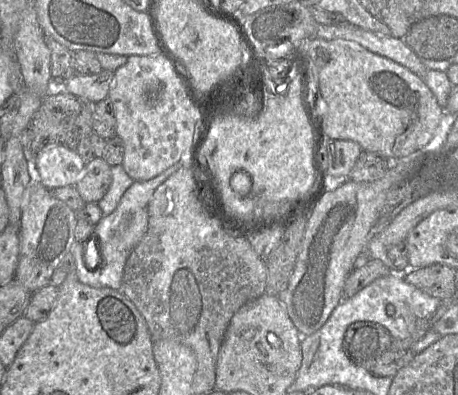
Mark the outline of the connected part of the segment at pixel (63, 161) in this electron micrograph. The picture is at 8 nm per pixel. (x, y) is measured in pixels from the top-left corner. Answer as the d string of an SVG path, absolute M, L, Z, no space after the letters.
M64 145L45 147L36 156L40 183L48 190L75 186L84 172L86 163L76 151Z

